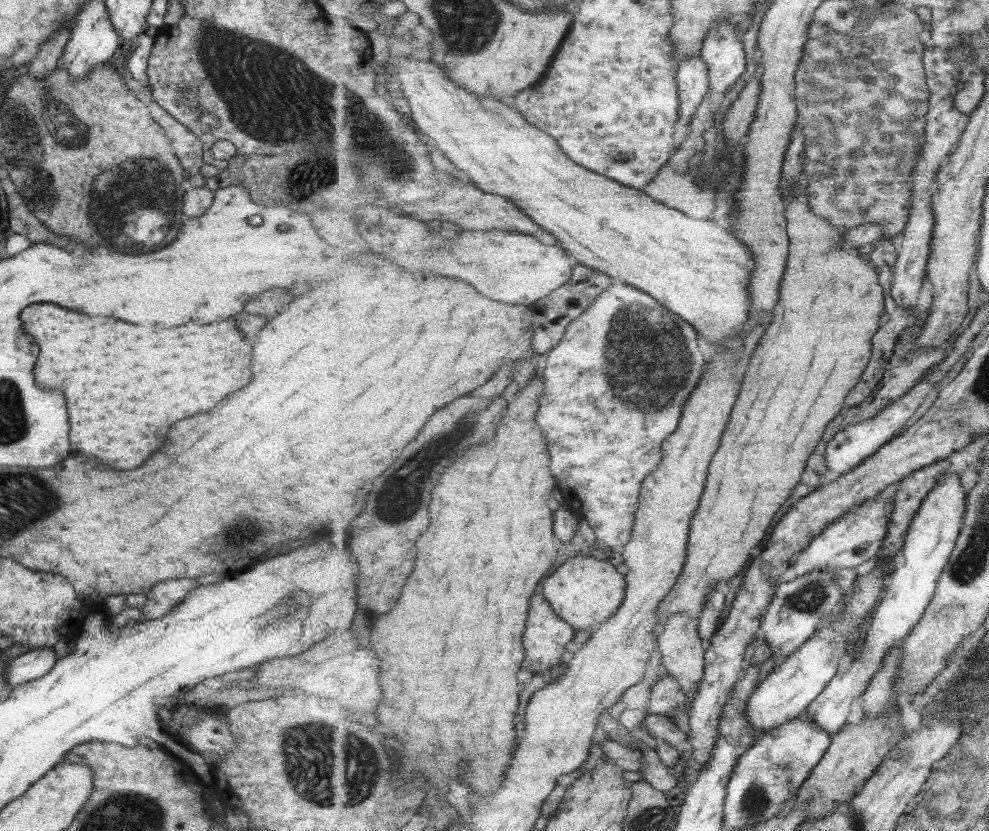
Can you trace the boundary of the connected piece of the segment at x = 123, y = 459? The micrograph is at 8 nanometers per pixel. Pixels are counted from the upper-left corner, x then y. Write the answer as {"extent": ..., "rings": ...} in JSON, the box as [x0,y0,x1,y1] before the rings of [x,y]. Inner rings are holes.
{"extent":[19,303,251,470],"rings":[[[47,303],[30,304],[19,316],[24,333],[39,344],[39,358],[33,370],[35,384],[45,390],[63,392],[69,414],[71,450],[95,454],[93,458],[113,470],[137,468],[155,448],[165,442],[167,428],[173,422],[213,408],[223,396],[243,388],[249,382],[251,350],[235,326],[229,324],[229,318],[227,316],[225,320],[209,324],[181,324],[163,328],[157,324],[139,326],[111,316],[93,316],[93,312],[91,316],[83,312],[75,314]],[[75,316],[81,316],[81,326],[77,328],[73,326]]]}

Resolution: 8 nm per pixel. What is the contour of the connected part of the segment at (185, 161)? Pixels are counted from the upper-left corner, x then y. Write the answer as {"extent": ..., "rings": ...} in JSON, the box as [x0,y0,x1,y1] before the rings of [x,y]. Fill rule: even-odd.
{"extent":[135,88,203,176],"rings":[[[139,88],[135,92],[137,100],[141,100],[149,116],[163,129],[165,136],[170,140],[173,154],[178,158],[184,172],[189,176],[199,174],[199,168],[203,166],[202,142],[182,124],[179,124],[172,116],[169,116],[154,100],[149,90]]]}

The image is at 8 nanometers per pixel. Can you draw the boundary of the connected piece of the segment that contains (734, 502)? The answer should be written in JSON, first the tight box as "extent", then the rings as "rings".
{"extent":[658,182,886,629],"rings":[[[800,182],[792,184],[792,186],[785,185],[781,186],[781,192],[785,201],[787,201],[786,218],[788,222],[788,236],[791,240],[790,250],[788,256],[788,267],[786,268],[785,278],[782,281],[780,287],[780,299],[777,306],[774,308],[772,313],[772,324],[766,329],[751,358],[749,368],[747,369],[743,384],[740,386],[740,395],[738,396],[737,402],[733,407],[732,414],[730,415],[730,421],[728,427],[725,429],[724,435],[722,436],[722,443],[720,444],[719,452],[717,456],[713,458],[713,464],[709,468],[709,482],[705,486],[705,496],[701,498],[701,508],[697,508],[697,516],[692,518],[692,531],[689,535],[688,542],[688,558],[685,563],[684,571],[682,572],[679,580],[672,591],[666,596],[666,599],[661,602],[658,608],[658,619],[660,622],[660,629],[666,624],[666,620],[669,620],[671,615],[682,615],[685,613],[690,616],[697,624],[700,616],[704,612],[705,603],[708,603],[708,594],[711,591],[719,588],[725,588],[726,582],[734,579],[737,575],[741,574],[745,570],[747,564],[752,559],[751,550],[755,546],[759,546],[759,542],[767,536],[767,530],[775,518],[775,514],[779,512],[779,508],[785,504],[785,500],[793,494],[794,488],[802,482],[802,476],[805,472],[805,466],[807,466],[807,460],[816,450],[819,443],[822,441],[823,435],[829,426],[829,423],[840,414],[841,409],[844,407],[846,396],[859,384],[862,380],[862,376],[866,371],[866,368],[870,364],[872,358],[872,341],[874,336],[877,334],[879,328],[879,320],[881,320],[881,314],[886,312],[886,295],[884,286],[880,284],[880,274],[877,273],[877,266],[872,263],[872,260],[863,259],[859,250],[845,249],[845,236],[847,236],[847,228],[833,226],[832,222],[815,215],[811,204],[808,202],[808,196],[804,193],[804,188],[800,186]]]}

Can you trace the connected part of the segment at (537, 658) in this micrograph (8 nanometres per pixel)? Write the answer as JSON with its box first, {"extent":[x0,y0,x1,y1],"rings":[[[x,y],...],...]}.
{"extent":[522,595,576,674],"rings":[[[542,595],[532,597],[532,607],[528,616],[528,626],[524,634],[524,650],[526,657],[522,670],[529,670],[533,674],[545,672],[550,668],[559,666],[565,652],[565,646],[574,640],[576,628],[563,620],[552,607],[552,604]]]}

